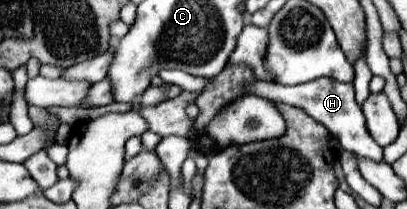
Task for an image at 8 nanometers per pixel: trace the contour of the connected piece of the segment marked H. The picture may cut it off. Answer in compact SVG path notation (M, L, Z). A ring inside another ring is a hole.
M317 79L317 81L311 81L311 83L289 86L257 80L255 83L249 84L247 90L249 93L267 98L273 102L283 102L287 105L293 105L293 107L301 107L315 121L325 125L329 129L329 133L339 141L339 145L345 151L351 151L353 155L359 155L359 157L365 157L365 159L377 161L377 163L383 161L383 149L371 139L371 135L367 135L363 111L355 103L351 83L339 83L339 81L333 81L333 79Z

